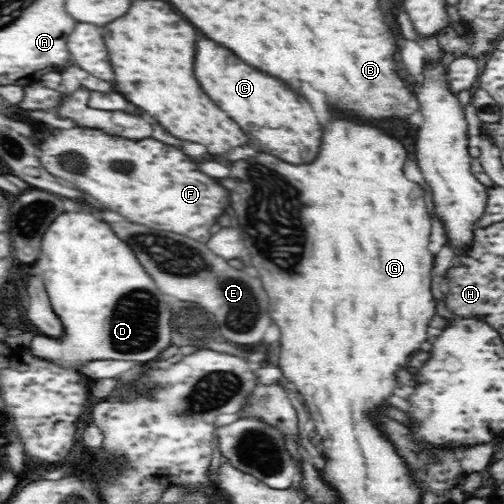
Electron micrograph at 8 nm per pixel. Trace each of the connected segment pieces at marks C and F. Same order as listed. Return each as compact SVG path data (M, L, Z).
M200 38L196 42L196 58L194 58L194 74L202 86L202 90L246 132L250 144L260 148L262 152L276 152L278 158L292 160L298 158L300 164L306 160L314 160L314 152L318 152L318 140L322 138L322 126L312 112L308 100L298 96L290 86L286 86L280 78L268 76L248 64L244 64L236 54L228 48L216 44L214 40Z
M80 126L52 130L52 134L40 142L38 160L46 172L74 184L76 190L90 194L100 206L128 218L130 222L170 230L198 242L208 242L210 228L230 204L226 188L210 176L204 176L198 164L178 148L154 138L134 142Z

